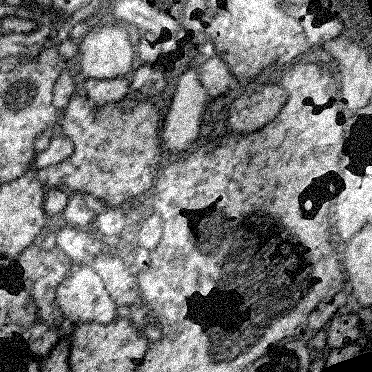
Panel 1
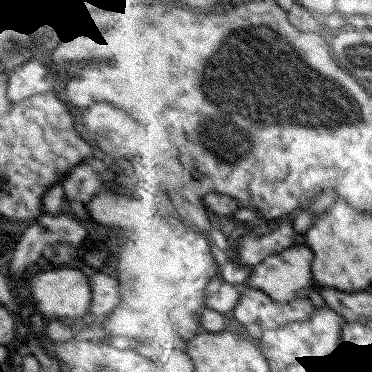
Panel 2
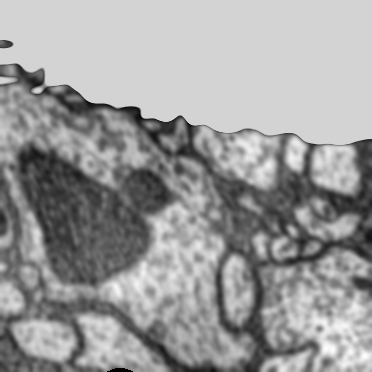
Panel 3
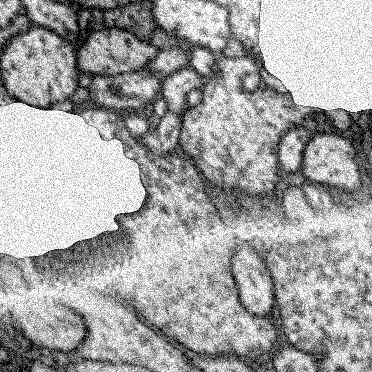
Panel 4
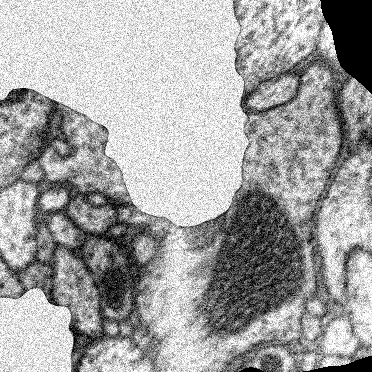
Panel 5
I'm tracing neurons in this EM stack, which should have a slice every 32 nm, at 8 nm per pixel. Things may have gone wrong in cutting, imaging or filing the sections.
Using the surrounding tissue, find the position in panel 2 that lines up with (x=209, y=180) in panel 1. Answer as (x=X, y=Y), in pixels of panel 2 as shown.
(x=169, y=127)

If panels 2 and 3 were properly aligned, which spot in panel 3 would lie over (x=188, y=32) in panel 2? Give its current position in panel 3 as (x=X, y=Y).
(x=135, y=299)

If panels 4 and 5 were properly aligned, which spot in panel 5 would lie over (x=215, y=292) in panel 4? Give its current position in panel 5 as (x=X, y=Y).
(x=284, y=123)

